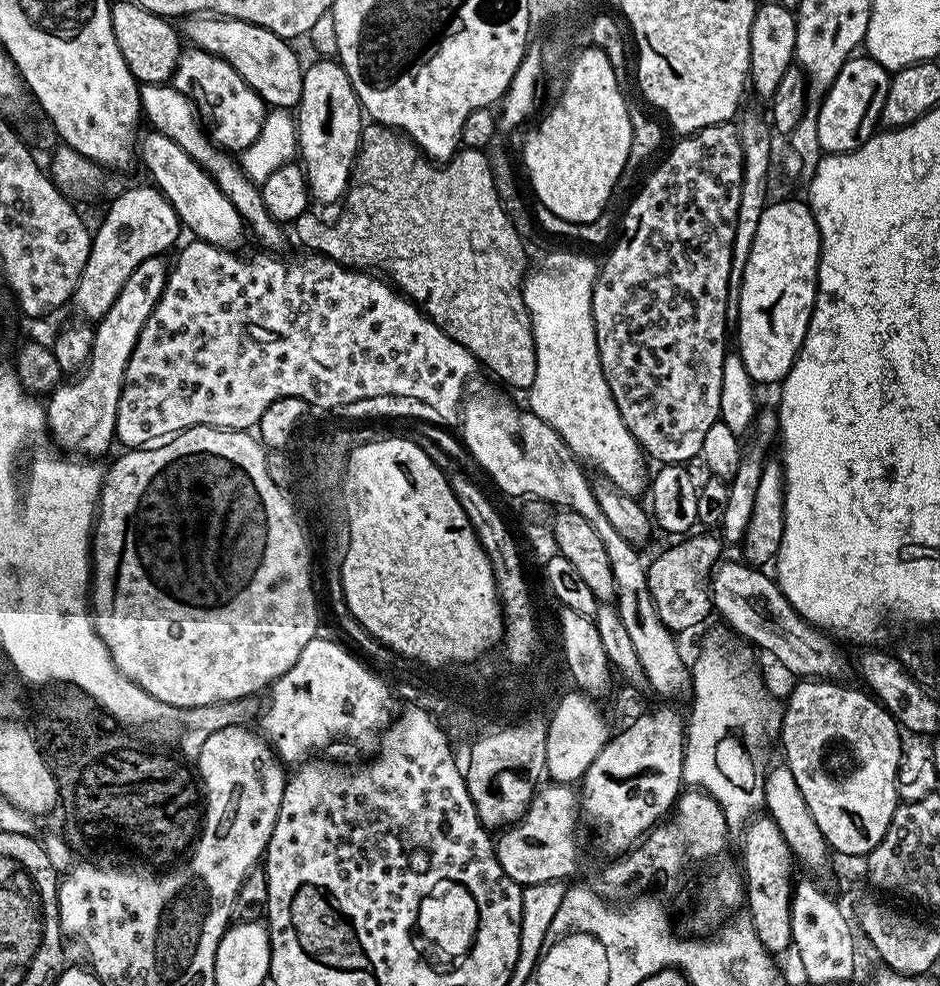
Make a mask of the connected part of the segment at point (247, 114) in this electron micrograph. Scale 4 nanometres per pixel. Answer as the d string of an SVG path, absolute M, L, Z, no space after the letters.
M195 46L183 49L178 58L176 73L172 75L171 87L177 88L192 101L208 134L209 140L218 148L239 154L258 138L266 115L266 105L261 96L220 56L211 56L206 50Z

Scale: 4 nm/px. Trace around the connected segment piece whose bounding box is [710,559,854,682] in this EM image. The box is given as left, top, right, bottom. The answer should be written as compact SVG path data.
M739 559L728 560L716 565L712 569L710 577L710 587L712 589L713 609L741 636L744 640L749 640L752 644L757 644L764 652L769 652L790 675L795 678L811 678L814 680L831 680L833 682L844 682L848 675L854 672L854 664L848 661L848 656L835 644L837 641L831 635L825 634L821 629L811 625L807 620L802 619L790 606L790 602L782 594L779 584L771 575L767 576L767 571L753 568L747 562Z

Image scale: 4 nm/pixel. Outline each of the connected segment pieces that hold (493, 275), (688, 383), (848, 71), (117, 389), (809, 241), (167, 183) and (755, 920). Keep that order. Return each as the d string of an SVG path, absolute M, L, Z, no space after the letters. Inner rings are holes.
M375 122L361 127L360 150L358 153L358 166L353 167L352 179L348 191L344 194L342 207L344 216L336 220L336 224L324 224L320 232L312 236L313 249L318 250L319 255L334 258L339 264L345 266L368 266L364 264L377 264L379 271L403 295L414 298L417 305L422 306L425 313L430 314L432 321L440 327L448 336L455 336L458 343L464 345L467 352L471 352L481 365L484 364L504 384L524 384L531 386L536 373L536 347L534 346L534 334L528 322L528 311L522 302L522 274L527 273L530 268L528 256L520 249L521 233L512 227L512 220L504 214L502 202L496 199L496 187L492 172L488 169L488 158L480 150L460 150L451 160L443 161L442 166L425 157L415 144L411 143L407 136L401 134L397 129L386 128Z
M735 123L715 124L714 126L706 126L702 130L685 135L672 149L668 152L668 157L653 170L648 176L648 181L644 184L644 189L637 194L632 200L632 205L628 208L628 213L624 216L624 233L620 236L620 241L612 248L612 253L608 256L605 264L601 263L598 268L596 277L596 285L592 291L592 313L594 314L594 330L596 331L596 341L598 342L598 358L602 362L602 374L606 378L606 386L610 386L610 394L614 398L614 402L618 406L618 414L622 414L622 422L626 422L626 430L630 430L630 434L634 434L634 438L641 446L641 449L649 457L660 460L661 465L666 464L682 464L687 465L688 460L696 460L702 450L702 442L706 439L706 430L710 430L710 426L714 426L714 422L720 419L720 399L722 398L722 362L726 355L726 347L724 348L724 335L730 332L730 327L726 322L726 306L728 298L728 283L730 282L730 262L732 261L732 247L734 246L734 226L738 218L738 204L740 195L742 194L742 170L744 169L744 159L742 158L742 142L740 141L740 133Z
M867 55L859 56L848 60L842 66L842 70L838 70L838 78L834 78L830 90L824 95L824 100L820 104L818 142L821 153L854 150L865 144L880 124L890 72L876 61L879 59L869 58Z
M163 255L151 256L146 258L146 262L142 262L138 266L138 270L134 270L134 274L130 274L130 278L126 278L126 286L122 286L122 290L118 294L118 298L114 302L114 306L110 306L110 310L95 325L92 334L92 353L88 359L88 363L84 365L82 371L69 382L61 382L55 390L47 397L46 400L46 428L56 439L55 447L63 450L68 454L79 454L84 458L100 458L104 451L116 440L116 419L118 418L118 402L120 395L124 389L124 375L126 374L126 366L130 362L130 354L134 350L134 346L138 342L138 334L144 332L146 322L152 313L152 307L158 303L160 296L164 292L164 287L168 281L168 273L170 271L169 261L164 261Z
M803 199L800 200L780 200L777 204L769 202L764 205L762 218L758 221L758 231L754 233L754 246L750 246L750 258L746 258L746 270L742 274L740 308L734 327L734 336L736 333L736 340L740 343L738 351L742 362L746 366L746 370L750 374L750 378L760 386L763 386L763 384L772 384L775 380L776 383L783 381L784 377L792 369L792 364L796 361L796 356L800 353L802 342L806 338L806 330L812 317L812 307L816 301L816 271L820 265L820 231L816 225L815 218L812 216L811 207Z
M155 130L143 133L142 143L138 148L138 160L144 163L146 171L152 175L151 183L160 189L160 193L168 199L170 206L178 214L181 225L192 231L191 235L197 240L213 244L219 248L235 249L236 243L246 236L244 219L238 214L234 202L222 194L210 173L201 164L194 162L178 142L166 138L166 134Z
M767 814L753 816L742 830L742 836L744 845L740 848L738 860L742 865L744 877L744 899L746 909L748 908L746 916L756 931L755 940L762 942L767 952L779 954L793 947L790 918L794 891L792 885L794 857L786 838L782 838L782 830L778 830L778 822L774 822Z

